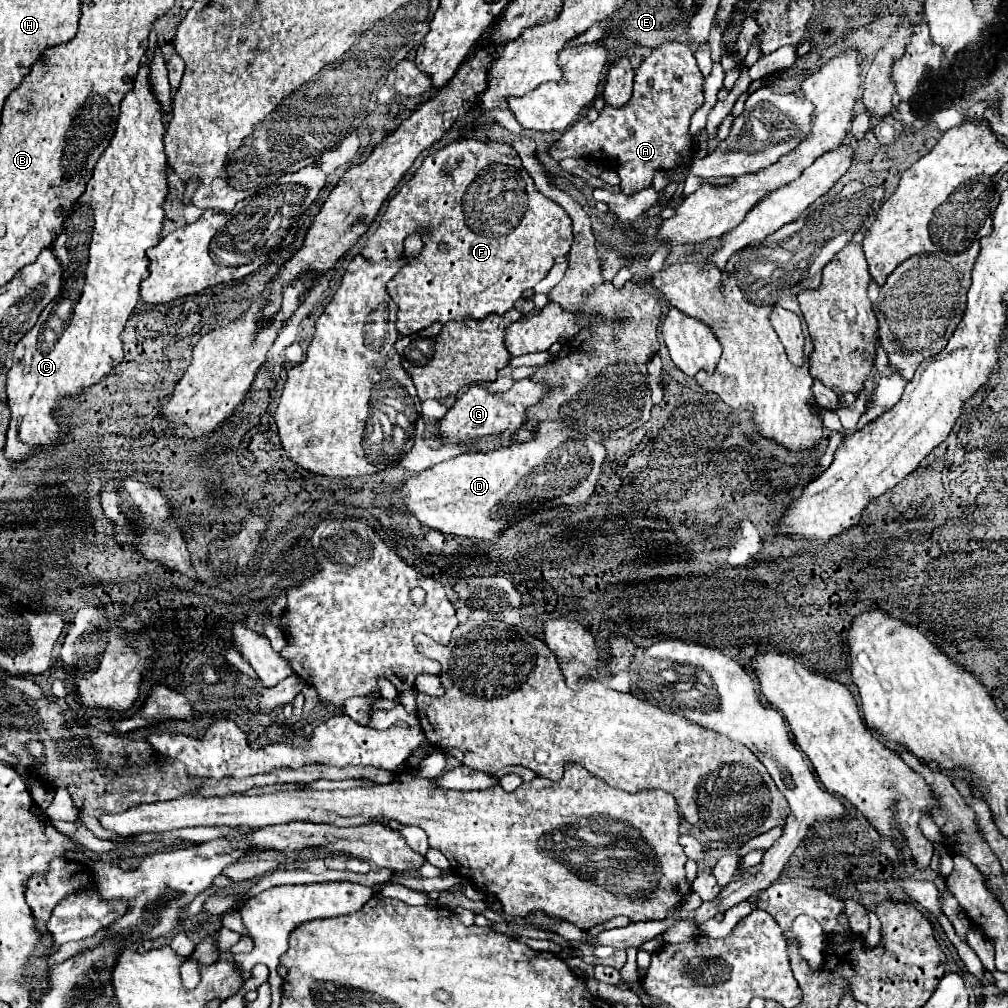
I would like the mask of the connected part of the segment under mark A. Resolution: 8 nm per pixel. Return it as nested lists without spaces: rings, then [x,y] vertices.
[[[665,43],[663,47],[659,47],[657,51],[653,51],[637,69],[635,73],[635,87],[633,87],[633,95],[629,99],[629,103],[621,109],[613,109],[611,105],[605,105],[605,109],[599,113],[597,121],[589,123],[587,119],[577,121],[567,133],[563,133],[563,137],[551,147],[551,157],[561,161],[565,157],[593,157],[597,161],[605,161],[603,157],[611,155],[617,157],[617,173],[621,177],[619,187],[625,193],[633,193],[639,191],[643,187],[651,185],[651,179],[657,171],[661,169],[671,169],[675,165],[689,165],[691,157],[693,157],[693,149],[687,147],[689,143],[689,121],[691,115],[705,103],[703,97],[703,75],[697,67],[697,61],[691,53],[691,49],[687,45],[681,43]]]

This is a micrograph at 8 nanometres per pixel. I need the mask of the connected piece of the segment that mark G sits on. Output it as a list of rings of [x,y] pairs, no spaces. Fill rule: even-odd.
[[[521,379],[515,381],[515,385],[509,391],[503,391],[499,395],[489,395],[489,391],[481,385],[471,385],[469,391],[457,399],[457,403],[447,411],[447,415],[439,423],[439,433],[447,439],[447,443],[469,443],[475,439],[481,439],[485,435],[501,433],[505,429],[515,431],[523,423],[527,423],[527,409],[539,403],[549,393],[547,383],[537,383],[533,379]]]

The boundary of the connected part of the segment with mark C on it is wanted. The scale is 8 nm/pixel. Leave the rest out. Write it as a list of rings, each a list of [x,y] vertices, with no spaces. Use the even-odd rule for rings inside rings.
[[[147,61],[139,67],[133,83],[133,91],[125,95],[121,103],[121,115],[117,121],[115,135],[99,157],[91,179],[87,181],[85,193],[73,203],[69,217],[63,223],[61,235],[53,241],[55,255],[63,265],[63,295],[43,309],[39,321],[23,339],[17,343],[13,363],[7,373],[6,389],[11,407],[11,425],[7,431],[5,457],[21,461],[35,453],[37,445],[49,445],[61,439],[55,409],[59,399],[79,393],[83,387],[95,385],[103,375],[111,371],[123,359],[121,331],[129,315],[139,301],[139,283],[149,275],[149,259],[145,251],[159,243],[163,223],[163,203],[169,195],[167,185],[167,159],[163,149],[163,109],[155,95],[151,95],[151,83],[147,83]]]

